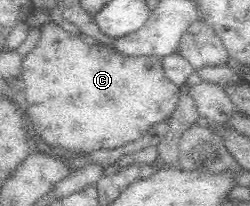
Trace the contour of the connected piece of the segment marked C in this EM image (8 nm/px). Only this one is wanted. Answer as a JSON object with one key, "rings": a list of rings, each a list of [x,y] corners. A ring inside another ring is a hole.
{"rings":[[[54,22],[42,25],[42,27],[39,27],[39,30],[39,42],[22,60],[21,76],[25,81],[24,91],[26,91],[25,97],[26,103],[28,104],[28,116],[30,116],[29,119],[32,121],[32,125],[34,125],[34,131],[36,131],[36,135],[38,135],[44,143],[47,143],[53,149],[62,147],[62,149],[74,151],[74,153],[92,153],[92,151],[100,151],[100,149],[115,149],[116,147],[122,147],[122,145],[128,145],[128,143],[133,143],[140,137],[146,135],[148,128],[156,126],[158,123],[168,122],[172,113],[176,110],[176,107],[178,107],[181,89],[166,77],[161,57],[155,55],[130,57],[102,43],[82,40],[80,36],[74,36],[70,32],[66,32]]]}

